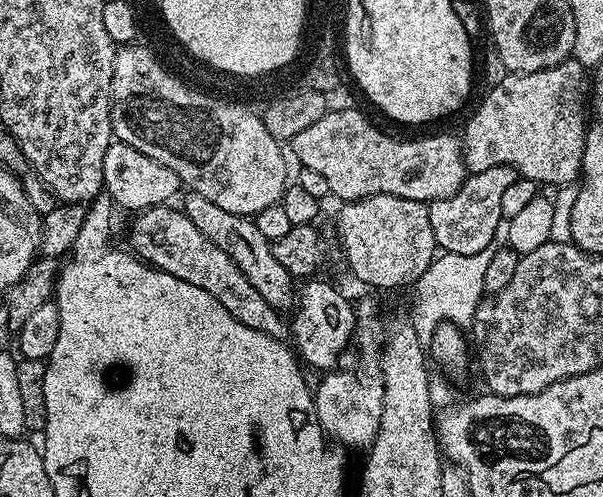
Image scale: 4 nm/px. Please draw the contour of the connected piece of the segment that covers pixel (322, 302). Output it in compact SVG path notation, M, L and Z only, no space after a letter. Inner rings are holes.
M307 280L298 287L297 305L289 318L289 334L295 337L294 349L298 357L308 367L319 370L318 372L330 372L340 365L343 353L347 345L352 345L357 334L357 310L351 302L335 286L327 282L315 282L319 280Z

